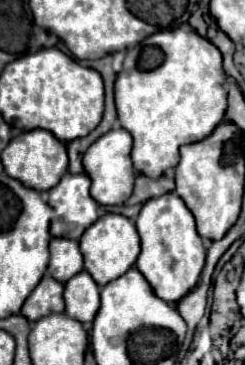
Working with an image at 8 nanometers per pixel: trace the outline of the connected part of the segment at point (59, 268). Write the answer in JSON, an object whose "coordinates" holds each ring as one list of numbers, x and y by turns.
{"coordinates":[[51,239,49,243,51,261,47,273,59,281,67,283,73,275,83,271,83,255,79,251,79,243,71,239]]}

